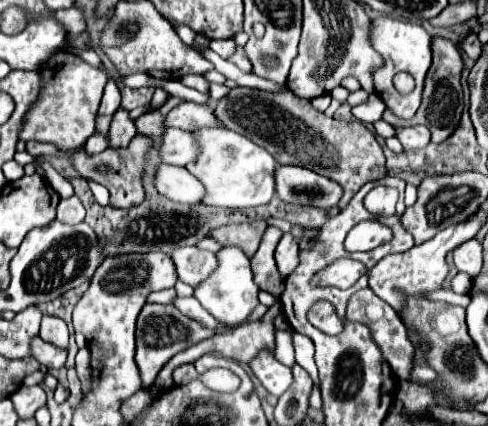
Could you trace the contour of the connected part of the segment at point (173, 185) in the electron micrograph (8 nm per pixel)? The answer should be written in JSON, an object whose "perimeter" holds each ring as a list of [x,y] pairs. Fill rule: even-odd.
{"perimeter":[[[162,164],[156,174],[156,188],[166,198],[184,204],[202,204],[202,196],[206,196],[200,180],[184,166]]]}

